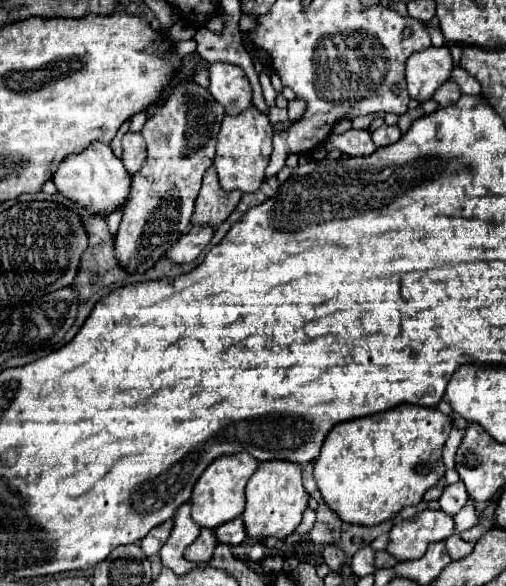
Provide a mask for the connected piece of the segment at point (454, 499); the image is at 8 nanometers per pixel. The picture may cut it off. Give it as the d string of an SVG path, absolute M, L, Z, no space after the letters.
M456 482L456 484L450 484L450 486L444 488L444 492L442 492L442 496L440 496L438 502L440 502L440 508L444 512L448 512L448 514L454 516L466 504L466 500L468 500L468 492L466 492L464 484Z

